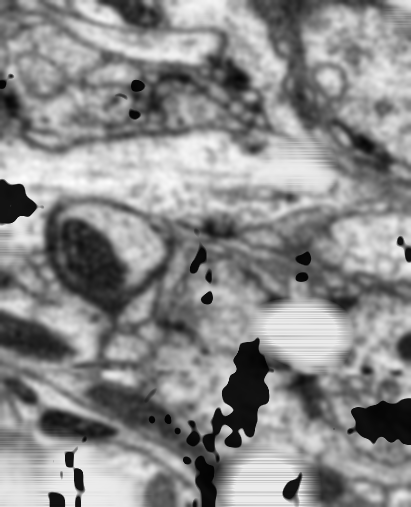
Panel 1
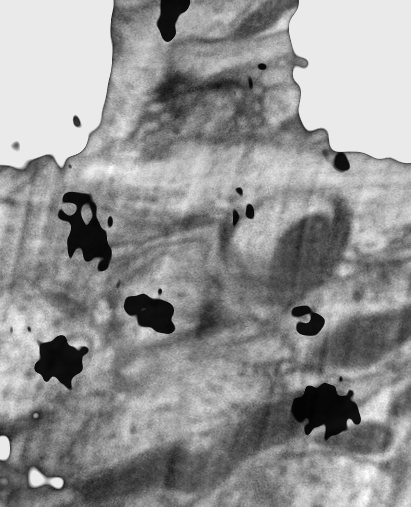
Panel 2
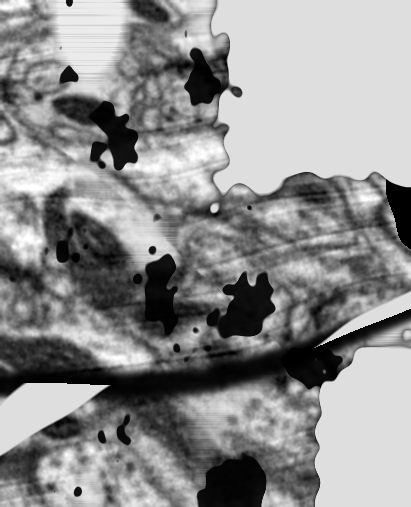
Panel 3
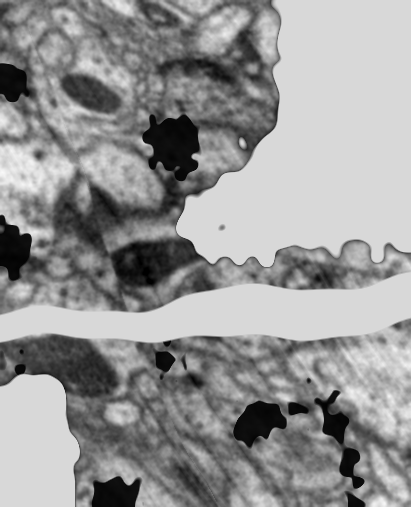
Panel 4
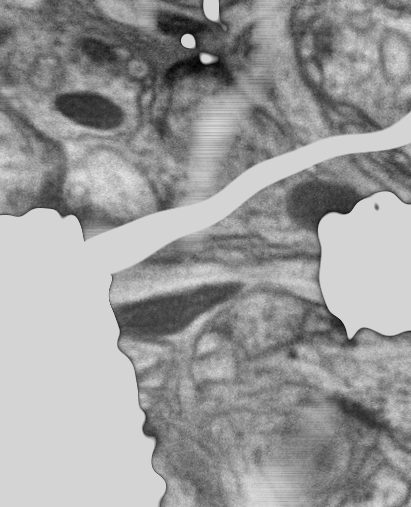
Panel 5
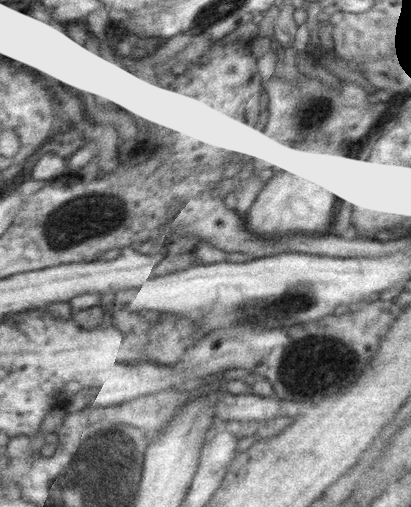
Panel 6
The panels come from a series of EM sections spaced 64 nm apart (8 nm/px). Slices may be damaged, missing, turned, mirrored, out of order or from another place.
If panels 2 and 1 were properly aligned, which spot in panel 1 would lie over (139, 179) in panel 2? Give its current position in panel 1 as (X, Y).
(262, 176)

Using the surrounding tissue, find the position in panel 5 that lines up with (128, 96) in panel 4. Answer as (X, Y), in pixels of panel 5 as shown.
(131, 107)

